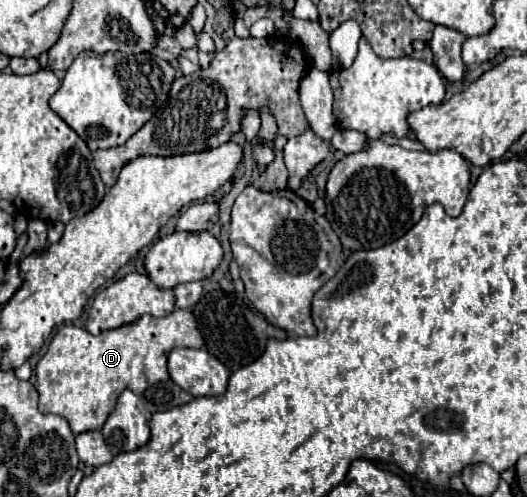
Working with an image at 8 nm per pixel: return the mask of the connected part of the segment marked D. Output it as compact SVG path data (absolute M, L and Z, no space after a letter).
M176 308L172 314L162 316L162 318L144 314L136 322L124 324L114 330L106 330L98 336L78 326L62 326L52 338L48 352L40 358L36 366L36 388L40 392L40 410L44 414L64 416L70 422L70 428L74 434L80 434L86 430L100 430L104 420L108 418L108 412L112 412L116 404L116 396L120 396L122 390L130 388L136 394L142 394L148 386L170 378L168 368L166 368L166 358L170 350L174 350L176 346L180 348L202 348L204 346L204 338L198 330L198 322L194 314L188 310L180 310L180 308Z

